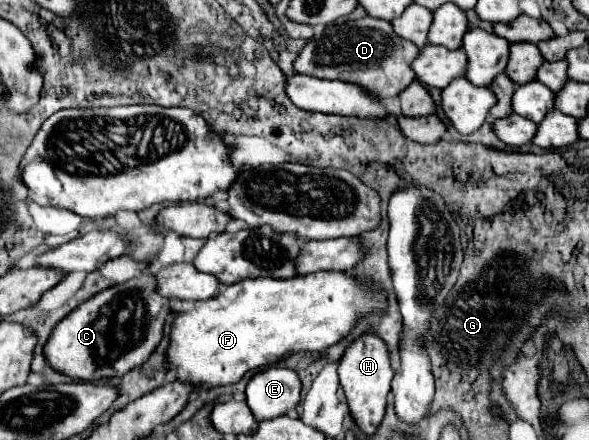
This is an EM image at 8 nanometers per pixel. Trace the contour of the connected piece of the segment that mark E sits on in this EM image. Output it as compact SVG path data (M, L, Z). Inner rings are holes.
M267 367L249 381L245 395L257 421L265 421L299 405L301 381L293 369Z

